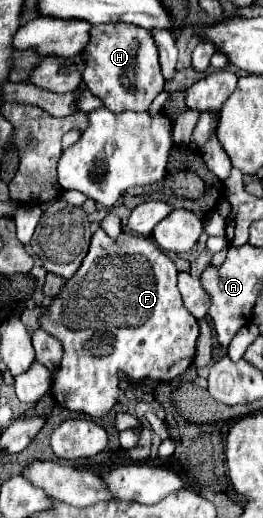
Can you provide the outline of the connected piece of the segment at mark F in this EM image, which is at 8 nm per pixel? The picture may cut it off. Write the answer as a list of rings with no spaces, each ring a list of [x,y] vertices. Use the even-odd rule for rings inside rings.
[[[102,228],[94,232],[92,236],[92,242],[90,242],[90,250],[86,254],[86,258],[82,260],[78,272],[68,278],[60,290],[58,296],[54,296],[52,304],[48,306],[46,310],[46,320],[48,322],[42,322],[38,320],[38,328],[46,330],[50,336],[54,336],[60,344],[62,344],[62,350],[64,350],[64,356],[60,360],[60,366],[58,366],[58,372],[54,374],[54,380],[52,380],[52,396],[54,400],[68,408],[68,410],[74,410],[74,412],[84,412],[88,416],[94,416],[94,418],[100,418],[100,416],[106,416],[118,402],[118,394],[120,394],[120,388],[118,388],[118,372],[124,372],[128,374],[130,378],[154,378],[154,380],[162,380],[162,382],[168,382],[176,376],[180,376],[194,360],[194,352],[196,352],[196,338],[198,338],[198,322],[188,314],[188,310],[184,310],[184,304],[182,304],[182,298],[178,294],[178,288],[176,288],[176,276],[178,276],[178,270],[176,270],[176,264],[164,254],[164,250],[160,250],[152,238],[146,238],[146,236],[138,236],[138,234],[131,234],[123,230],[121,234],[112,239]]]

